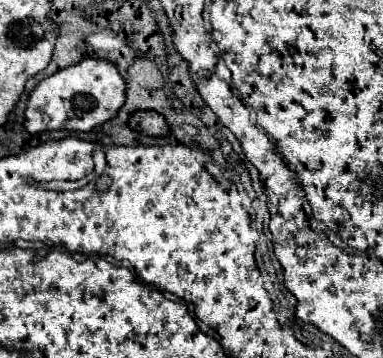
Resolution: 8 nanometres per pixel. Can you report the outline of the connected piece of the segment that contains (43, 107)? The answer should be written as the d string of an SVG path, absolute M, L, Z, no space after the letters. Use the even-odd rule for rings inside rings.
M87 58L75 66L63 68L53 76L41 80L29 94L25 110L25 130L39 134L45 130L71 130L89 132L95 126L111 120L125 102L125 80L115 64L107 60Z

